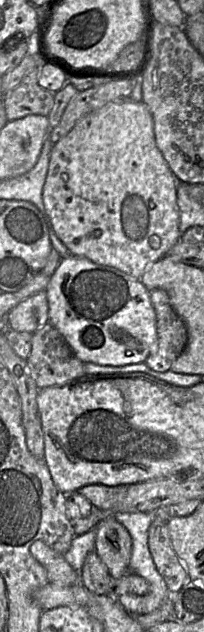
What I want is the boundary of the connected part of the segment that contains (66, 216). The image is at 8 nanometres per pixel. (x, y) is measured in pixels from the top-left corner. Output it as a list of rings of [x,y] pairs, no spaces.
[[[114,101],[82,117],[66,136],[53,145],[43,186],[42,199],[46,215],[51,220],[53,230],[67,247],[70,255],[85,257],[96,264],[118,269],[134,278],[140,279],[145,270],[151,264],[166,256],[181,237],[177,205],[178,183],[179,180],[169,168],[156,145],[153,118],[148,107],[142,101]]]

